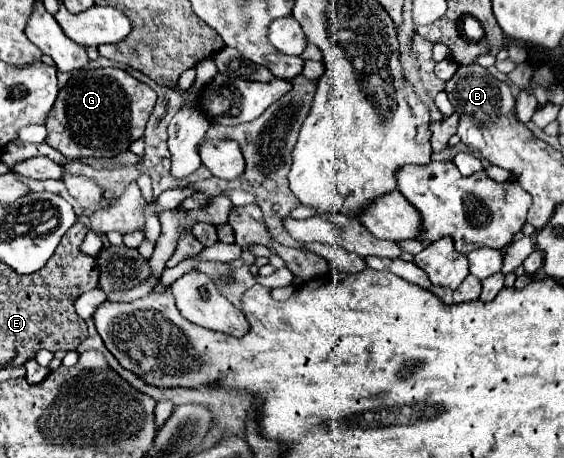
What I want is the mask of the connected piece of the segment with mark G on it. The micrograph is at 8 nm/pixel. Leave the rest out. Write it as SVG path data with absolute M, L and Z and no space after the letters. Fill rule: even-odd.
M105 67L77 71L59 91L57 101L45 119L45 141L71 159L111 157L123 153L133 141L143 137L155 101L155 91L123 69Z

